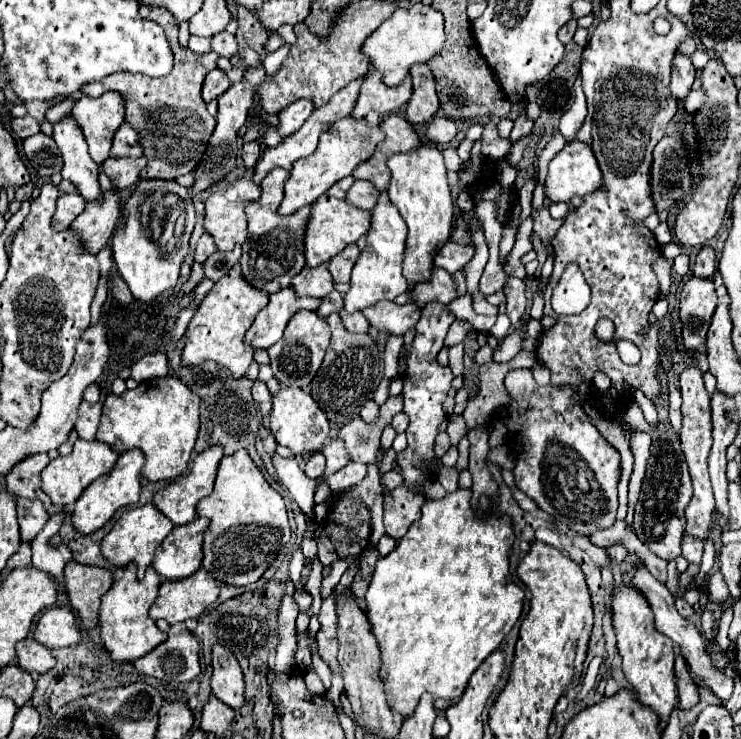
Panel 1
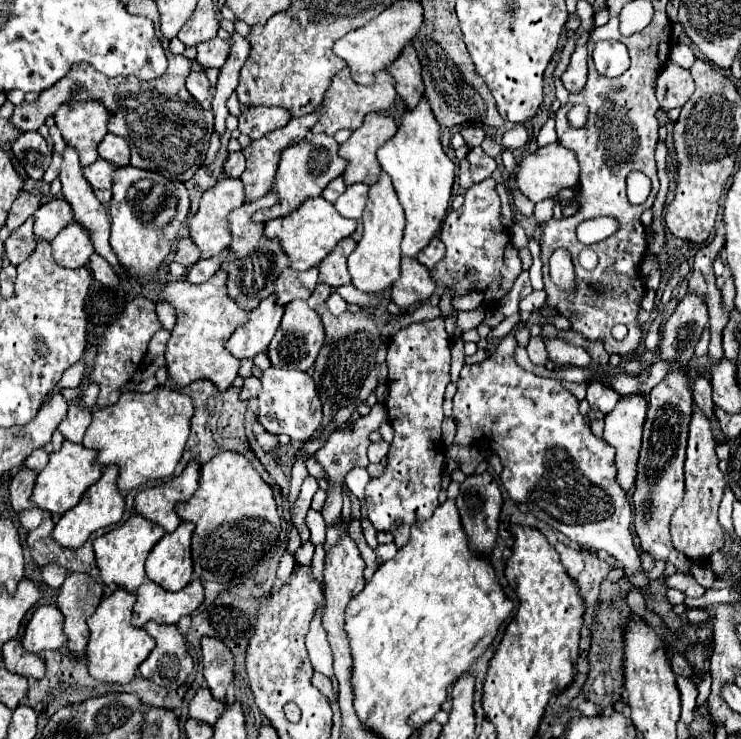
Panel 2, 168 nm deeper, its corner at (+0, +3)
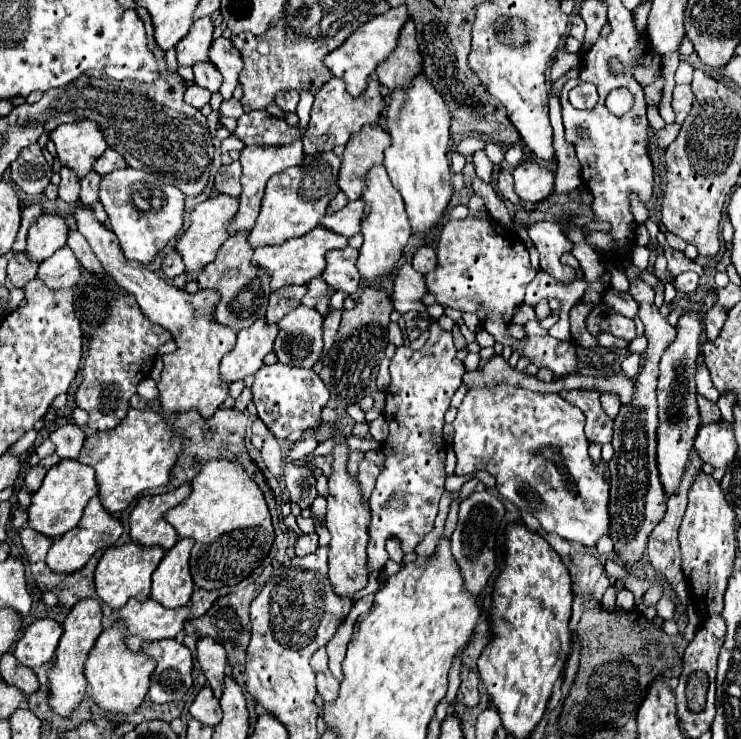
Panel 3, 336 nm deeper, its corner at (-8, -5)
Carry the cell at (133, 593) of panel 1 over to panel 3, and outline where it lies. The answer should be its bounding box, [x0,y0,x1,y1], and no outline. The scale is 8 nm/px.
[84,623,154,715]

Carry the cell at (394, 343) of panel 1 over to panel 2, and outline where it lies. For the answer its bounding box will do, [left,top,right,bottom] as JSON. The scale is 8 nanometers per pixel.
[392,257,436,309]

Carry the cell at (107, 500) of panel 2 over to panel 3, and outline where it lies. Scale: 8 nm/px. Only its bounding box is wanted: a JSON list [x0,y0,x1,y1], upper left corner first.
[46,497,122,573]

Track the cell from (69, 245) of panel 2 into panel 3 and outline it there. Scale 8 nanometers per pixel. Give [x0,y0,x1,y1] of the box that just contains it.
[36,247,80,291]

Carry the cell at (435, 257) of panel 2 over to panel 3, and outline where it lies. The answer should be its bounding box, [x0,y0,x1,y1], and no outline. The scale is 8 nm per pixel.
[412,247,436,275]

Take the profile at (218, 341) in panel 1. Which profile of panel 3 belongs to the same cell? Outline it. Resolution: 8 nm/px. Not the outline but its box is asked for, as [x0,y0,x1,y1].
[76,205,236,419]

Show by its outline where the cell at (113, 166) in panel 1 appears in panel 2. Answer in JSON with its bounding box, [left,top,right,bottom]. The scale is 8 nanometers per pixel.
[84,159,116,189]

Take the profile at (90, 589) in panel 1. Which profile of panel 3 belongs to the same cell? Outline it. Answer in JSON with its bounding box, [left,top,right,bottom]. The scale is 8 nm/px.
[48,599,102,717]

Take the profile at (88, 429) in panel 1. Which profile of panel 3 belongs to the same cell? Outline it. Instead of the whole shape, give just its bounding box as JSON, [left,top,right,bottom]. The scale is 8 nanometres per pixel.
[50,425,84,459]

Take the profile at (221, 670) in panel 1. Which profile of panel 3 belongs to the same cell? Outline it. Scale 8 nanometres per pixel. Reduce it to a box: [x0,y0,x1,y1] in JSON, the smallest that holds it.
[196,637,226,697]

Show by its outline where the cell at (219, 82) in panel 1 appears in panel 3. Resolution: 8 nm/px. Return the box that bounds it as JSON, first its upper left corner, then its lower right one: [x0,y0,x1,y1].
[184,85,210,109]

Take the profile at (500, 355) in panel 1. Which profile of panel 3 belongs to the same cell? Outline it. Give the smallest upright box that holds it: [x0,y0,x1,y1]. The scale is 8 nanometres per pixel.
[452,385,610,549]

